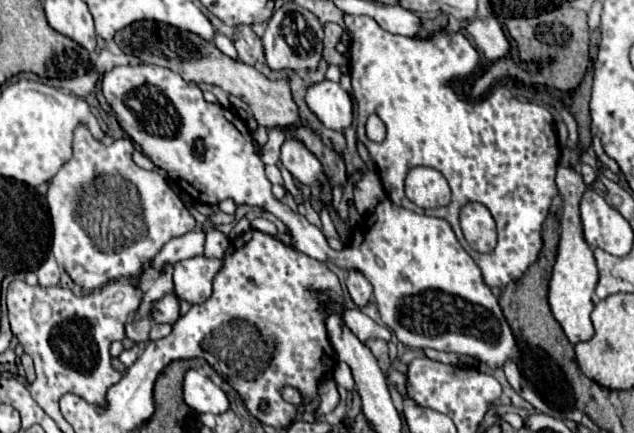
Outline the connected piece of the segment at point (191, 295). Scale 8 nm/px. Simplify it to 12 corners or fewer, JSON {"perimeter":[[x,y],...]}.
{"perimeter":[[194,256],[174,268],[180,300],[202,304],[222,260]]}

